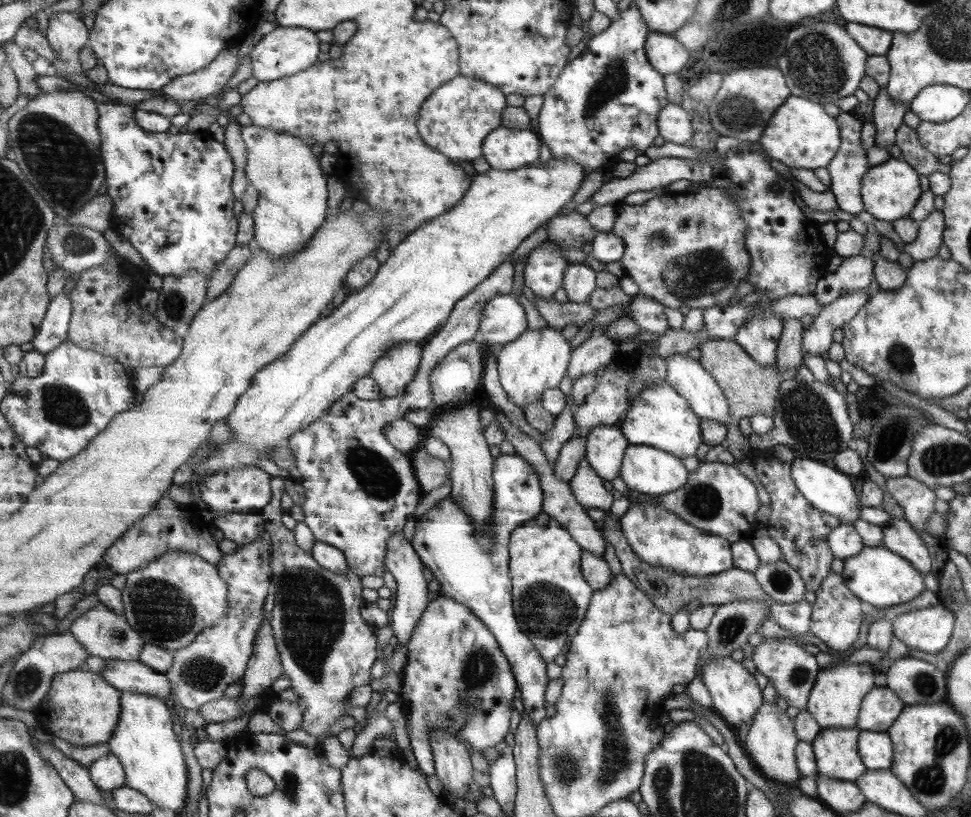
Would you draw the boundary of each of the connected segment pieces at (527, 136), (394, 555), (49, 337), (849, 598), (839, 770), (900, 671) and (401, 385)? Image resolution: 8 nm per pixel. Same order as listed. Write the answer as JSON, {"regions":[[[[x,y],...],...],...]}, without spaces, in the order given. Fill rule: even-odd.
{"regions":[[[[499,126],[486,136],[482,144],[482,157],[490,169],[513,171],[537,163],[538,134],[529,130],[509,130]]],[[[403,534],[391,535],[386,542],[384,556],[385,571],[396,581],[396,592],[392,597],[391,630],[397,640],[397,646],[405,646],[414,632],[415,623],[427,608],[427,593],[433,585],[425,582],[423,578],[423,564],[414,552],[410,542],[403,538]]],[[[67,291],[57,295],[48,308],[46,320],[39,328],[39,334],[32,340],[33,348],[46,355],[61,346],[69,338],[73,315],[73,301]]],[[[830,572],[822,581],[821,587],[814,592],[815,600],[812,603],[809,632],[816,636],[831,651],[846,651],[855,642],[859,626],[864,614],[864,604],[847,589],[840,574]]],[[[821,728],[812,742],[812,751],[816,760],[817,774],[842,781],[855,782],[866,771],[862,758],[858,755],[858,735],[856,728]]],[[[911,655],[889,664],[886,686],[905,706],[937,704],[945,696],[945,674],[924,660],[913,660]]],[[[397,343],[375,361],[369,375],[387,398],[395,397],[406,390],[420,362],[419,346],[413,346],[413,343]]]]}

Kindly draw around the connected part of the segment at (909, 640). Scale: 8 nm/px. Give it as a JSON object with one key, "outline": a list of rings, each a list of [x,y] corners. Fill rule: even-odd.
{"outline":[[[941,604],[897,615],[891,632],[909,650],[937,654],[942,652],[953,634],[954,613]]]}

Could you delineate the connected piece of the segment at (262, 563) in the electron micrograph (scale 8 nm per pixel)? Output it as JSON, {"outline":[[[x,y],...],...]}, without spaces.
{"outline":[[[259,535],[256,540],[238,546],[235,552],[223,555],[217,564],[217,569],[218,576],[227,583],[227,613],[225,613],[225,617],[221,617],[211,627],[199,632],[186,648],[172,652],[172,666],[169,666],[164,674],[171,684],[171,694],[187,711],[197,711],[206,702],[221,698],[223,691],[227,690],[231,683],[238,682],[246,672],[250,657],[254,652],[255,634],[259,631],[261,620],[263,620],[263,602],[267,597],[267,588],[270,588],[271,568],[269,568],[269,542],[267,542],[267,538]]]}

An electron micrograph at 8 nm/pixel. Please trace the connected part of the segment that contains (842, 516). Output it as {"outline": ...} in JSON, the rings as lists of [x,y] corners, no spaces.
{"outline":[[[796,455],[791,461],[791,479],[794,480],[795,488],[818,512],[829,514],[845,525],[853,525],[859,519],[860,504],[857,504],[857,494],[845,473],[829,468],[829,465],[825,466],[821,461],[799,458]]]}

